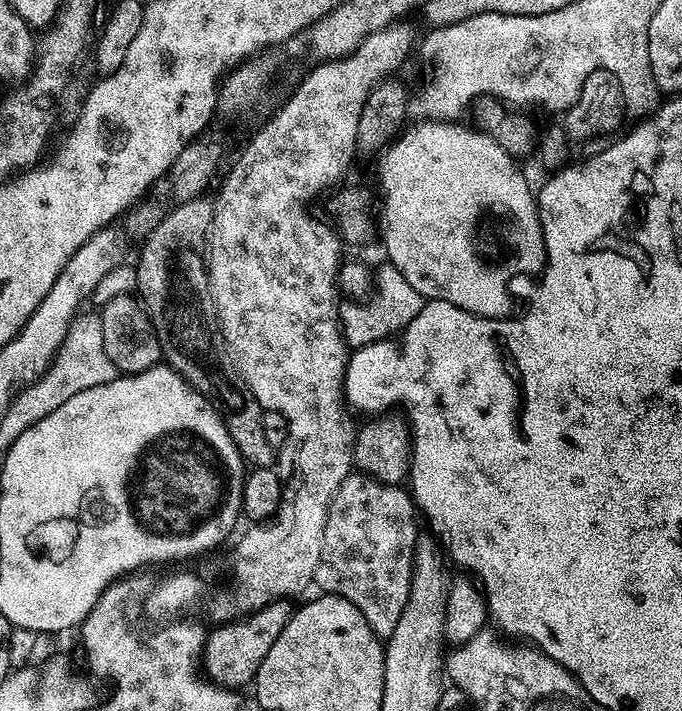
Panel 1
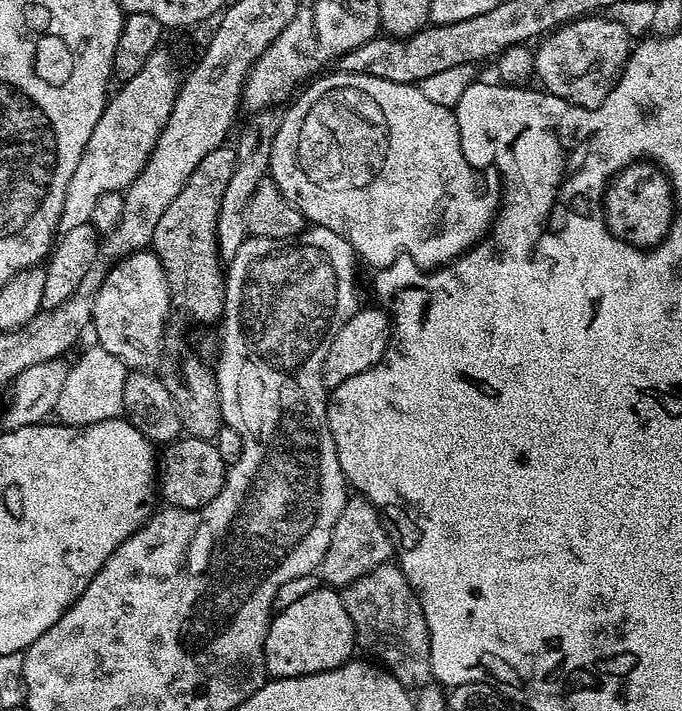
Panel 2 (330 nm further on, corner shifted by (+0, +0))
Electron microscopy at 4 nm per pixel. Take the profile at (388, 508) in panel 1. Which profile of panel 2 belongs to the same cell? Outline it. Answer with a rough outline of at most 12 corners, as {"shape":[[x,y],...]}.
{"shape":[[399,563],[343,589],[356,643],[430,683],[426,614]]}

